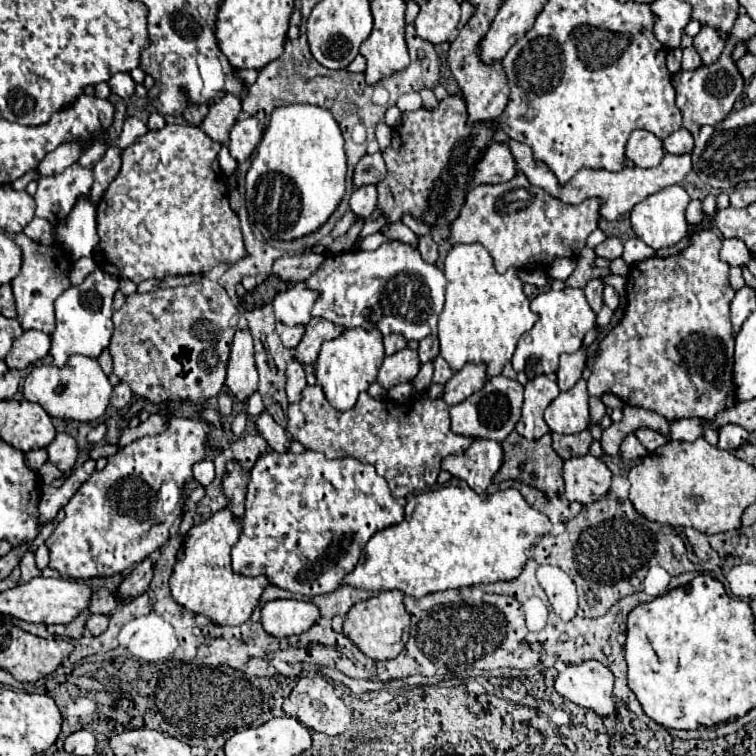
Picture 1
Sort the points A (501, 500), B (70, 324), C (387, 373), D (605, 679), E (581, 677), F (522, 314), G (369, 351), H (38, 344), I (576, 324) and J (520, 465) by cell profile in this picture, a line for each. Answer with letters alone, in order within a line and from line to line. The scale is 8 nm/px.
A
B
C
D E
F
G
H
I
J

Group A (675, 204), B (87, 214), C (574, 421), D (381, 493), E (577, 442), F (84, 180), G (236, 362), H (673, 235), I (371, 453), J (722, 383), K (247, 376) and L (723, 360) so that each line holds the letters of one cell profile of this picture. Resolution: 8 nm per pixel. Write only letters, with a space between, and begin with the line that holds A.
A H
B
C
D
E
F
G K
I
J L

